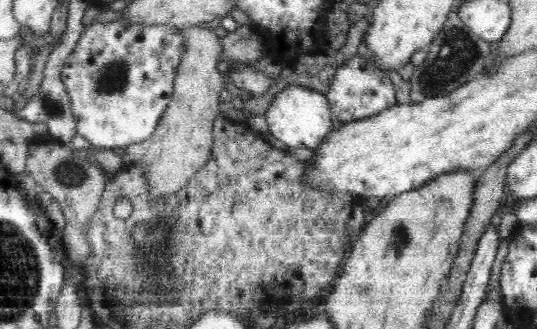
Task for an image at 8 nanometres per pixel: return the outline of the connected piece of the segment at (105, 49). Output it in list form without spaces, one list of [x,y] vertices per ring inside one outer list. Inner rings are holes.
[[[122,19],[107,23],[94,20],[86,25],[62,70],[62,83],[71,103],[77,133],[102,149],[127,147],[150,138],[172,101],[174,80],[183,55],[182,29],[174,25],[140,25],[124,23]]]

